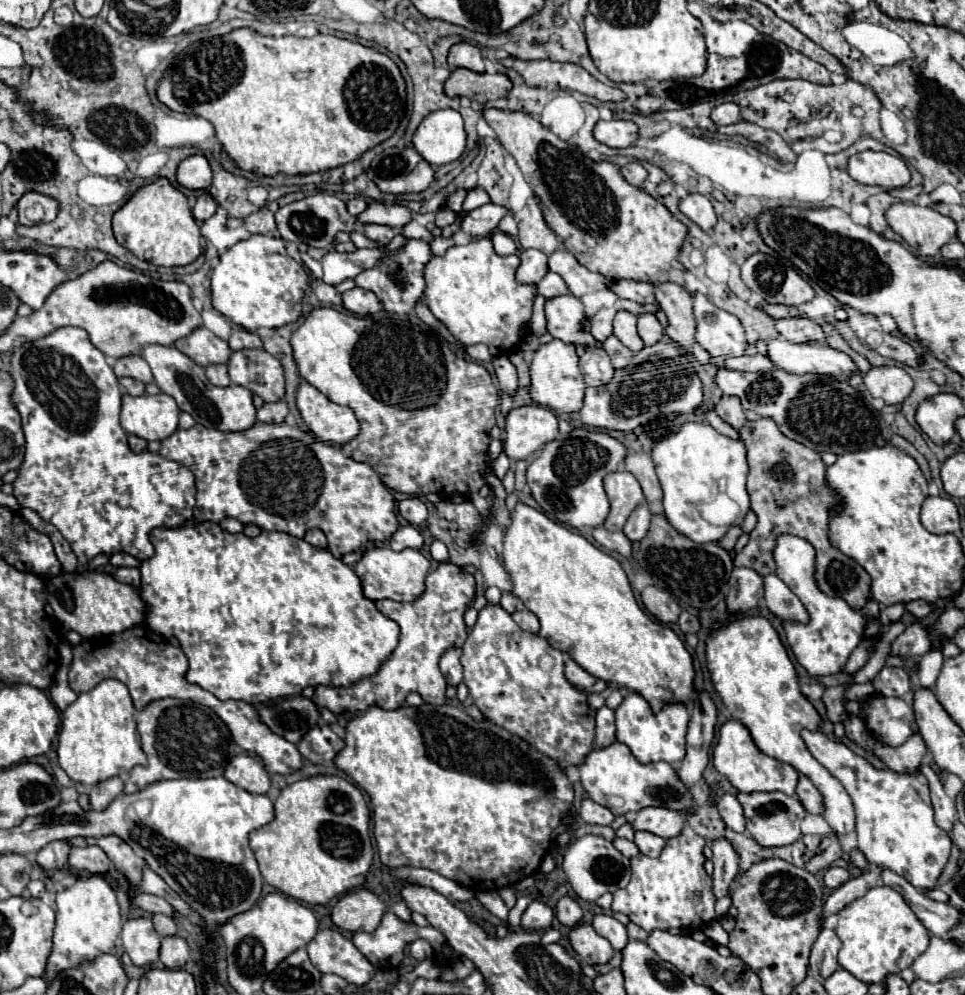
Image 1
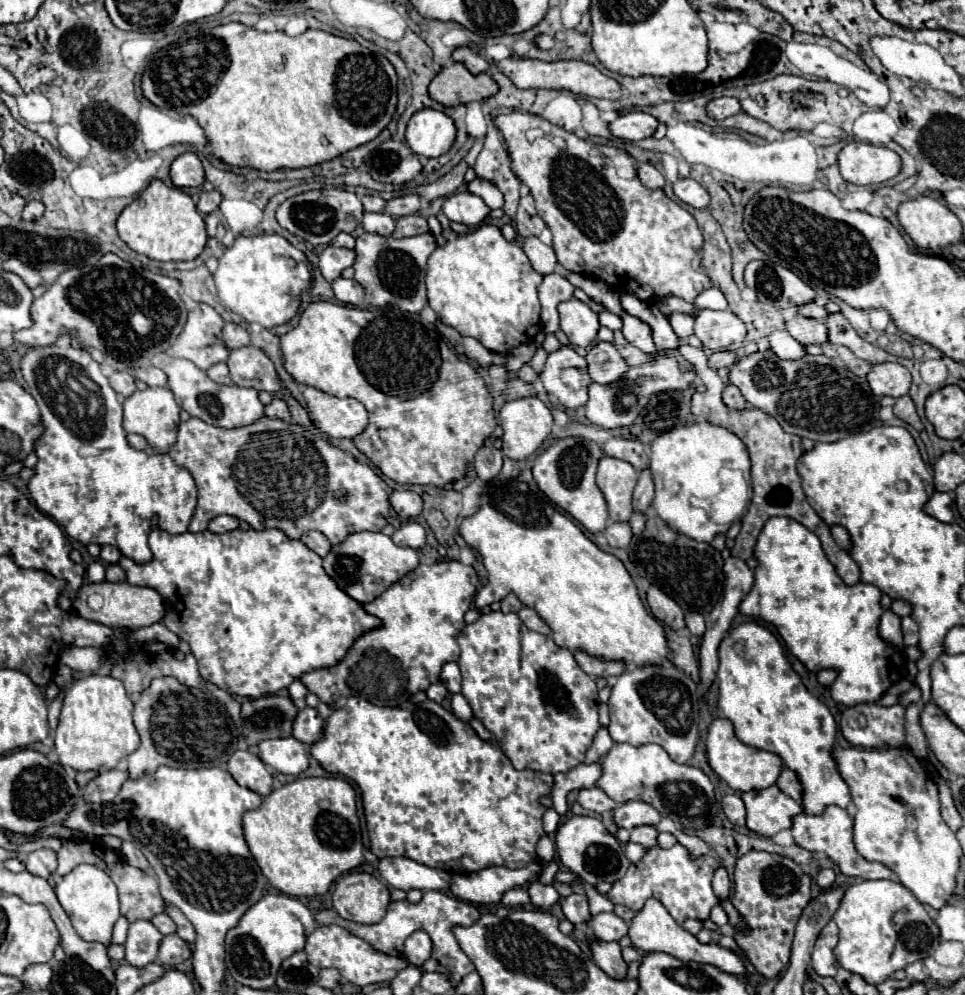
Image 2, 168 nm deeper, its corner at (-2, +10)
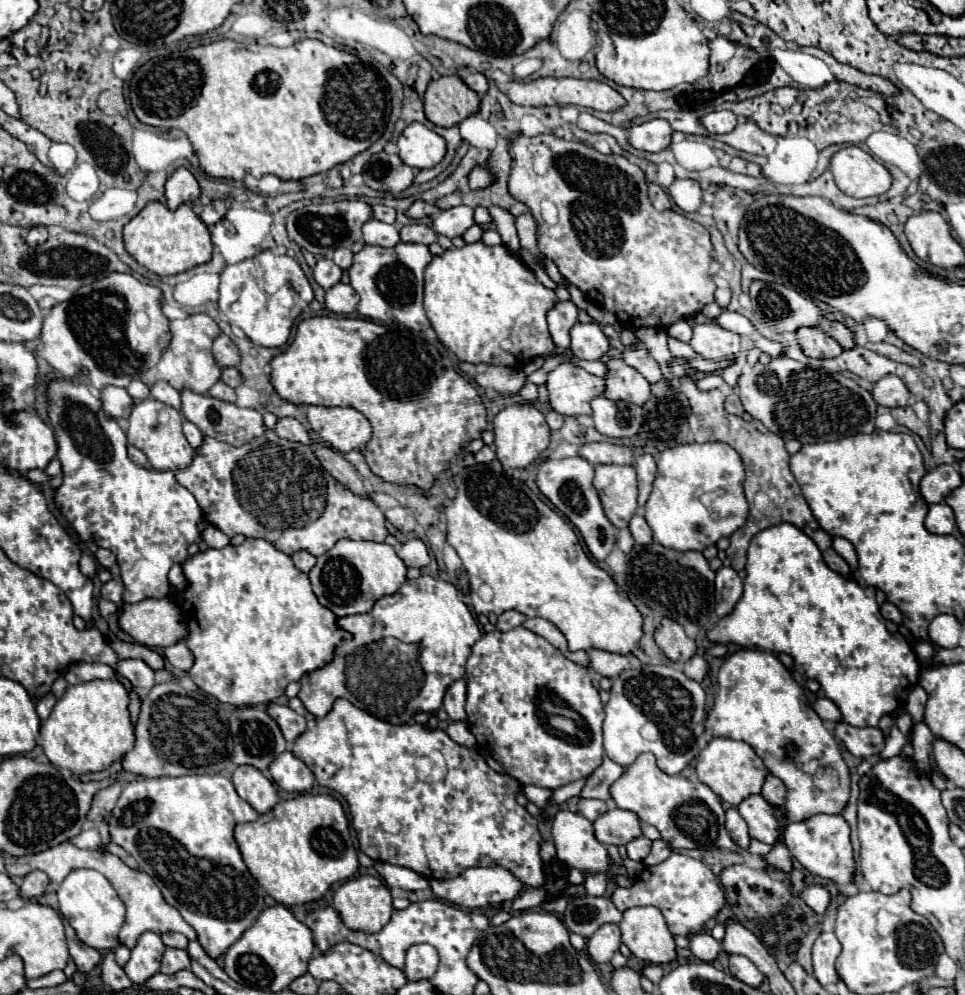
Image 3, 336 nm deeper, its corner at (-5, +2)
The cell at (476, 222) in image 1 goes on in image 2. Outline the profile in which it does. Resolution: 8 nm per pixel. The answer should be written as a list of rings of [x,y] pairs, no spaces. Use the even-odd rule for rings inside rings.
[[[464,191],[464,193],[450,195],[446,199],[442,211],[450,221],[464,223],[466,227],[472,229],[472,227],[478,227],[490,215],[492,209],[484,203],[482,197]]]

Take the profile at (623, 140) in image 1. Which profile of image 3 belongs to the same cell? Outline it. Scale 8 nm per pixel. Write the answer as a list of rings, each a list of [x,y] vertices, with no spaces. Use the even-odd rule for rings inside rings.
[[[651,119],[643,125],[633,125],[629,129],[629,143],[635,149],[643,149],[649,153],[659,153],[671,145],[673,129],[663,119]]]

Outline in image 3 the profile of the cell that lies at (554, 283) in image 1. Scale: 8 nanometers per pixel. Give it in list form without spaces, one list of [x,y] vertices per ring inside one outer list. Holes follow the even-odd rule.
[[[573,301],[557,303],[549,311],[547,321],[549,321],[549,331],[551,331],[551,337],[553,337],[553,343],[559,349],[567,349],[569,347],[571,325],[577,323],[577,307],[575,307],[575,303]]]

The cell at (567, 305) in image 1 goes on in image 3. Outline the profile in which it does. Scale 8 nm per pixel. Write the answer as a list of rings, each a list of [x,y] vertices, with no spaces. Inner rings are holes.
[[[577,323],[571,329],[571,351],[579,359],[601,359],[609,351],[609,341],[595,323]]]

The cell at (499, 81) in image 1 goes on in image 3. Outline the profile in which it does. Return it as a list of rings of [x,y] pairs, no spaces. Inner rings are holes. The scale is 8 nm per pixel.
[[[457,75],[439,77],[427,85],[423,95],[425,117],[437,127],[451,127],[479,111],[479,95]]]

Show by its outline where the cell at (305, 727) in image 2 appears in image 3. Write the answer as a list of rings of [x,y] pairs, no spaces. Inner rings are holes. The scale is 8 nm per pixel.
[[[269,703],[267,705],[267,715],[279,725],[283,737],[287,743],[293,743],[305,729],[307,729],[307,721],[305,717],[297,715],[291,707],[287,705],[277,705],[277,703]]]

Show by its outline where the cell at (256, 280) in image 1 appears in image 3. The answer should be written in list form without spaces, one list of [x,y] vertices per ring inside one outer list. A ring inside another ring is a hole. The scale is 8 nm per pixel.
[[[261,251],[259,255],[235,265],[227,265],[221,273],[219,309],[227,321],[239,327],[259,347],[281,347],[287,343],[291,327],[301,313],[297,289],[305,287],[305,273],[299,263],[287,255]]]

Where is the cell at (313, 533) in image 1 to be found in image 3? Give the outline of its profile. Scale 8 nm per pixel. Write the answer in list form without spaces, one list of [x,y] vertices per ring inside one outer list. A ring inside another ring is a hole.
[[[299,551],[299,553],[295,553],[293,557],[293,563],[295,563],[295,567],[299,569],[299,571],[303,571],[303,573],[309,573],[309,569],[315,565],[315,557],[311,555],[311,553],[307,553],[307,551]]]

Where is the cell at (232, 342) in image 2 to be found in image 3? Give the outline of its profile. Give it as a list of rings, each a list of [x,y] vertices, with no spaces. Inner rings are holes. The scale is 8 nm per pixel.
[[[219,335],[213,343],[213,359],[221,367],[237,367],[239,365],[239,351],[227,335]]]

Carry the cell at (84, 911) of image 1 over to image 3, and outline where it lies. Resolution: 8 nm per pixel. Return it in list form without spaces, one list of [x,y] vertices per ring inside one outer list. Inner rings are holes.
[[[79,869],[65,877],[57,891],[59,911],[75,929],[77,937],[93,949],[115,949],[119,945],[119,929],[125,921],[125,905],[111,887],[111,883],[93,869]]]

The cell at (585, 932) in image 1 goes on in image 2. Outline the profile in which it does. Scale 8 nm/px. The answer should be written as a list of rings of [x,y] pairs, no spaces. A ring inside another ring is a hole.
[[[594,939],[592,945],[590,945],[590,951],[592,951],[592,959],[594,963],[610,977],[614,979],[624,979],[626,975],[626,963],[622,959],[622,953],[620,953],[620,945],[616,941],[600,941],[600,939]]]

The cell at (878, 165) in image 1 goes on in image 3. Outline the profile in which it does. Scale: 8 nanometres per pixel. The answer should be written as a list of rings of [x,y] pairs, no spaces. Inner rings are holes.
[[[857,145],[839,149],[829,169],[837,187],[849,197],[877,197],[893,183],[889,171]]]

